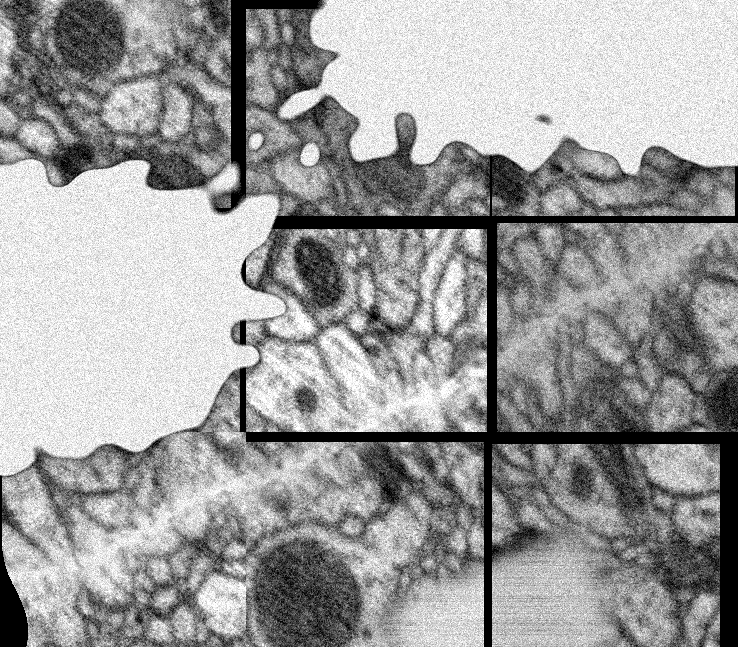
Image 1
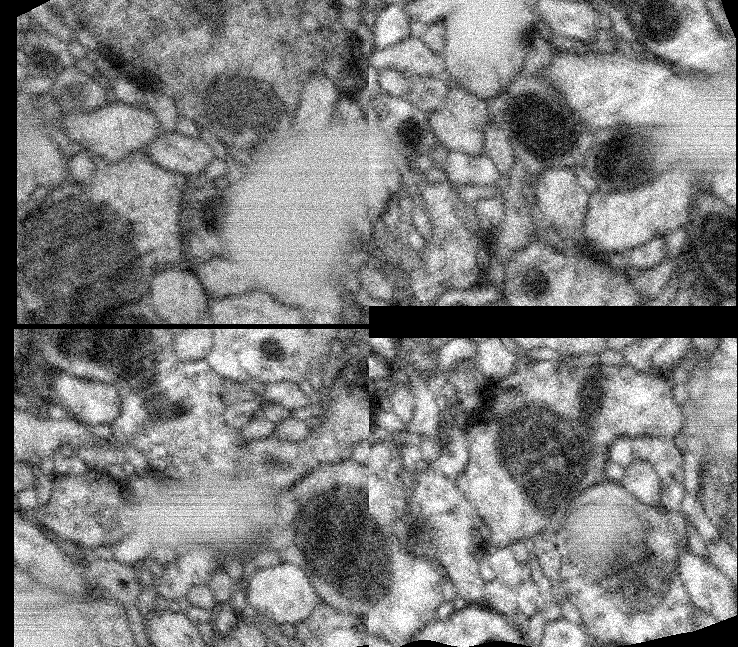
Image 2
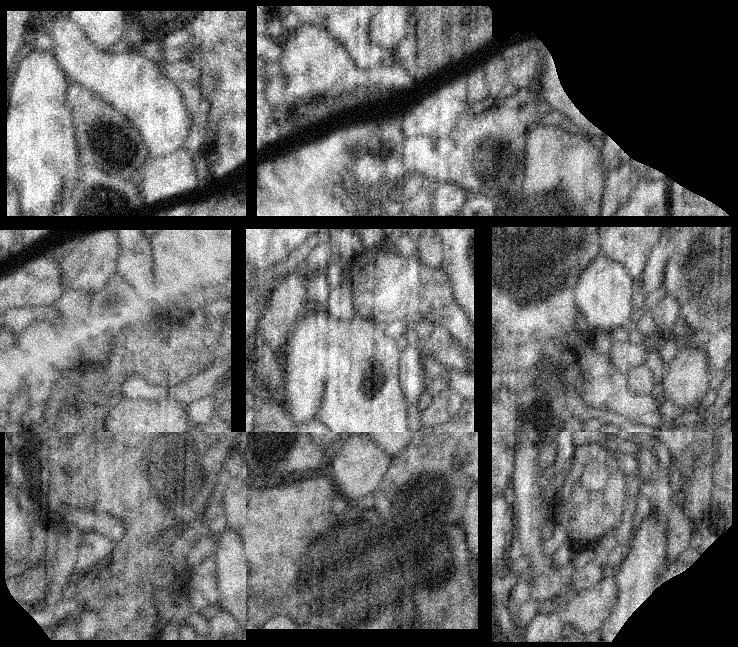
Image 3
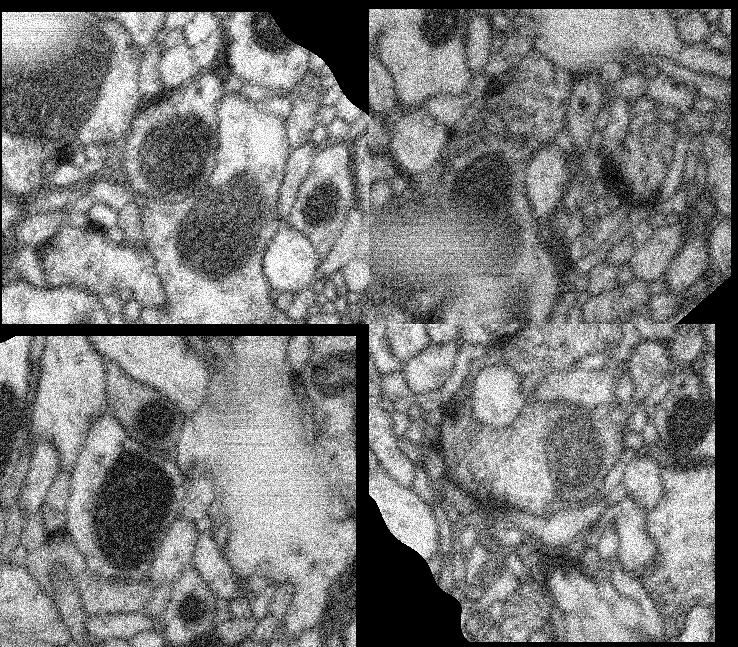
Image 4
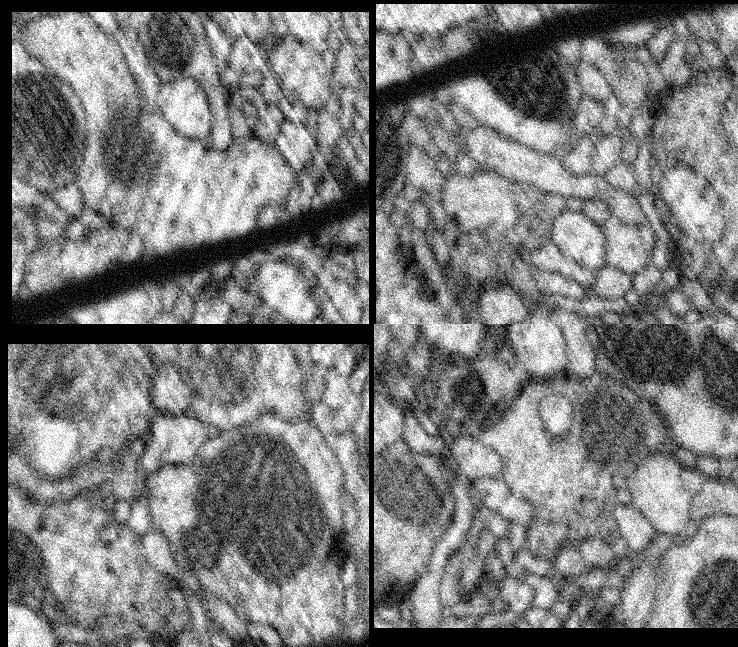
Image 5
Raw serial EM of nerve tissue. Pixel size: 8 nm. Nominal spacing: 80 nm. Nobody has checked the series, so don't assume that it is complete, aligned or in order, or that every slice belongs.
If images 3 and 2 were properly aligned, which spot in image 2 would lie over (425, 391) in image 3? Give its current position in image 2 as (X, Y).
(251, 401)

